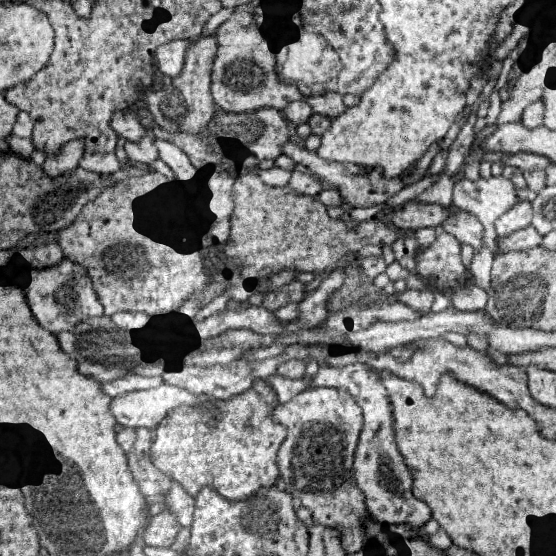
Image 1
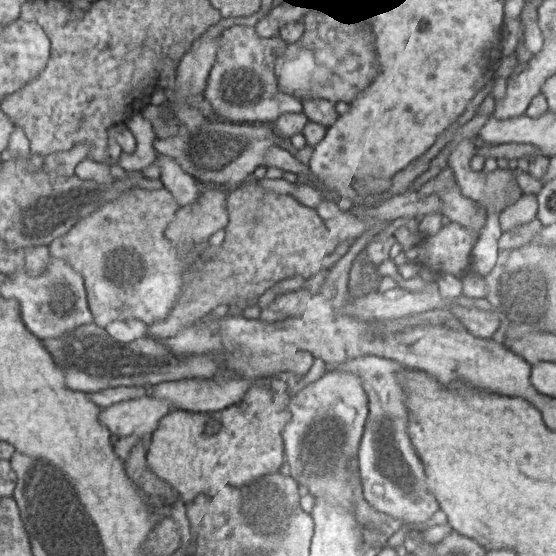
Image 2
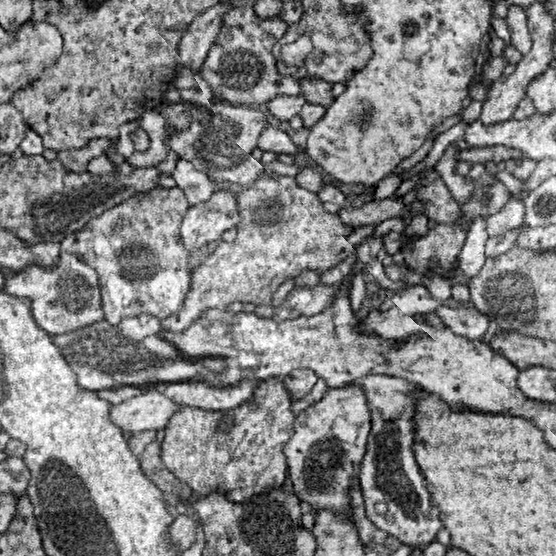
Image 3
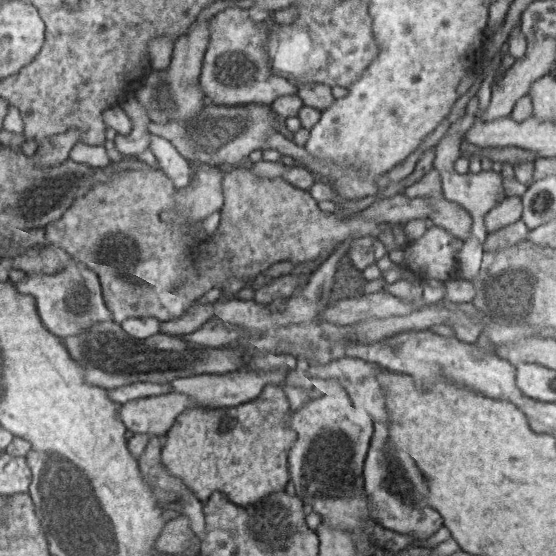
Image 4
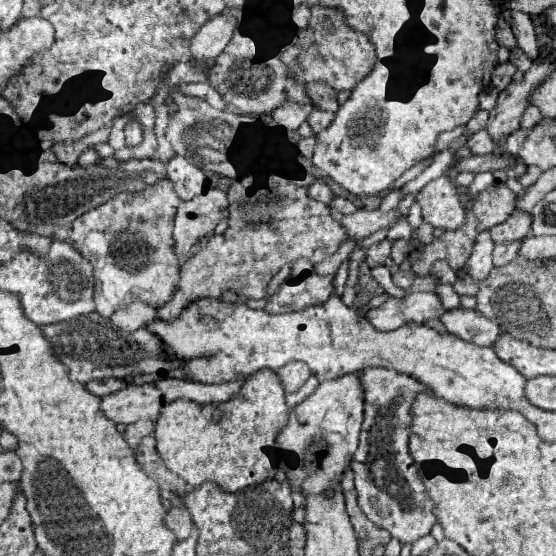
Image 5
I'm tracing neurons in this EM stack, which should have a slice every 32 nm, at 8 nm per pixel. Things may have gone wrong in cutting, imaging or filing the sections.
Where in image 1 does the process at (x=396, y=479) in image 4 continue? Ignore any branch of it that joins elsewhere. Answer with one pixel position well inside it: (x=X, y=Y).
(x=381, y=474)

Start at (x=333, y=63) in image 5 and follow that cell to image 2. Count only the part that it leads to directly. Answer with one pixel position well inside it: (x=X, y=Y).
(x=346, y=47)

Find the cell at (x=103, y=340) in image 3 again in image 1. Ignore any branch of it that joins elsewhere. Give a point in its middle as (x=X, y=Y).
(x=103, y=352)

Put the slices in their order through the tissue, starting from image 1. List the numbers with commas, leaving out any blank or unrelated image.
1, 4, 2, 3, 5

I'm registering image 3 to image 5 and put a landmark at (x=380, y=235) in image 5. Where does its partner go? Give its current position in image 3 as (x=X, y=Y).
(x=372, y=227)

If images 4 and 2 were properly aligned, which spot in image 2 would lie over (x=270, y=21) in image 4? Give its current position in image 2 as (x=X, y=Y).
(x=275, y=38)

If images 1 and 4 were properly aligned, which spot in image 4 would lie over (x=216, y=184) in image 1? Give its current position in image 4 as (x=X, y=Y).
(x=206, y=177)

